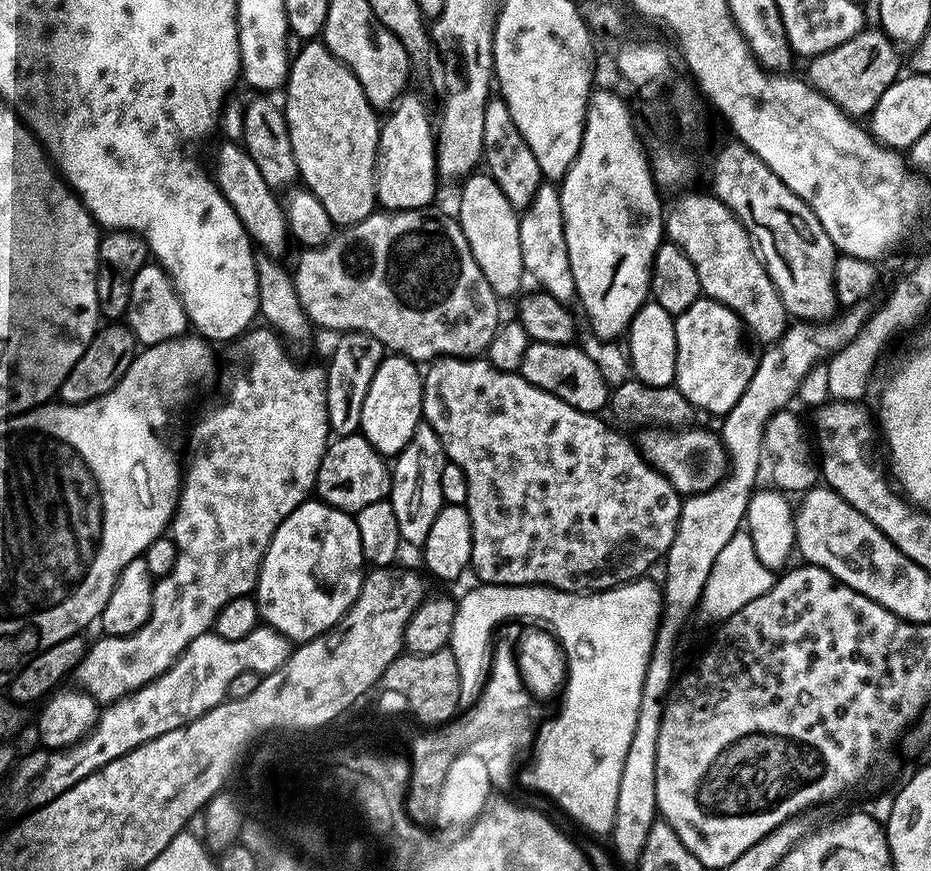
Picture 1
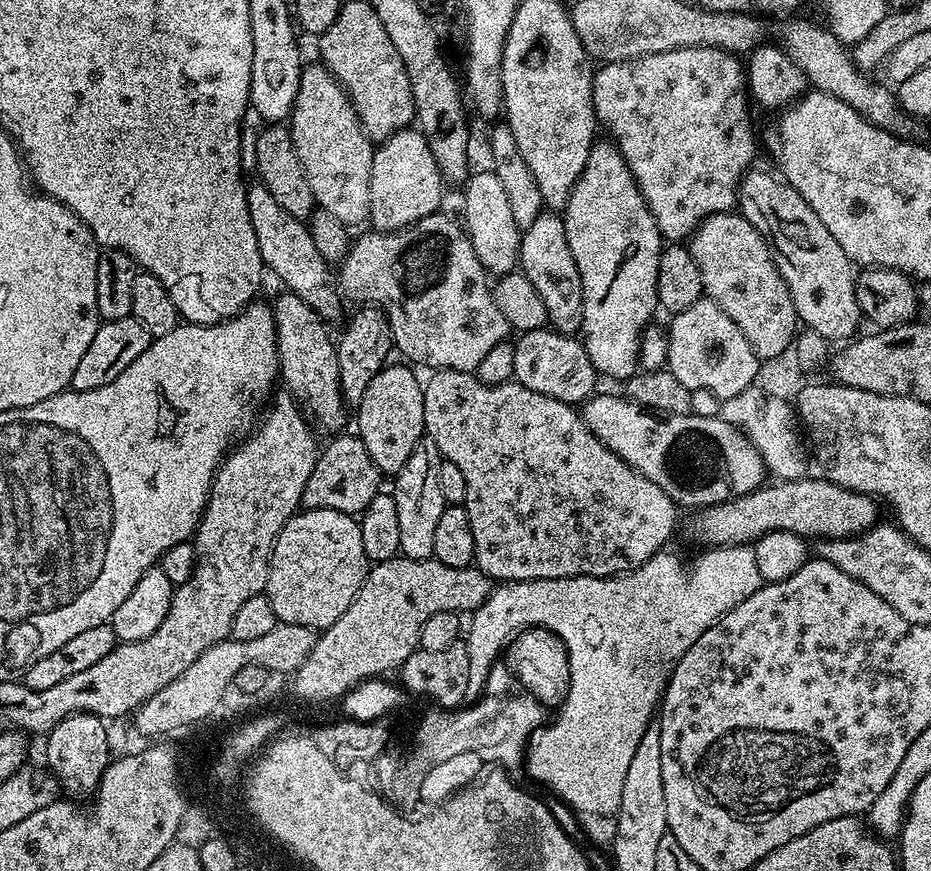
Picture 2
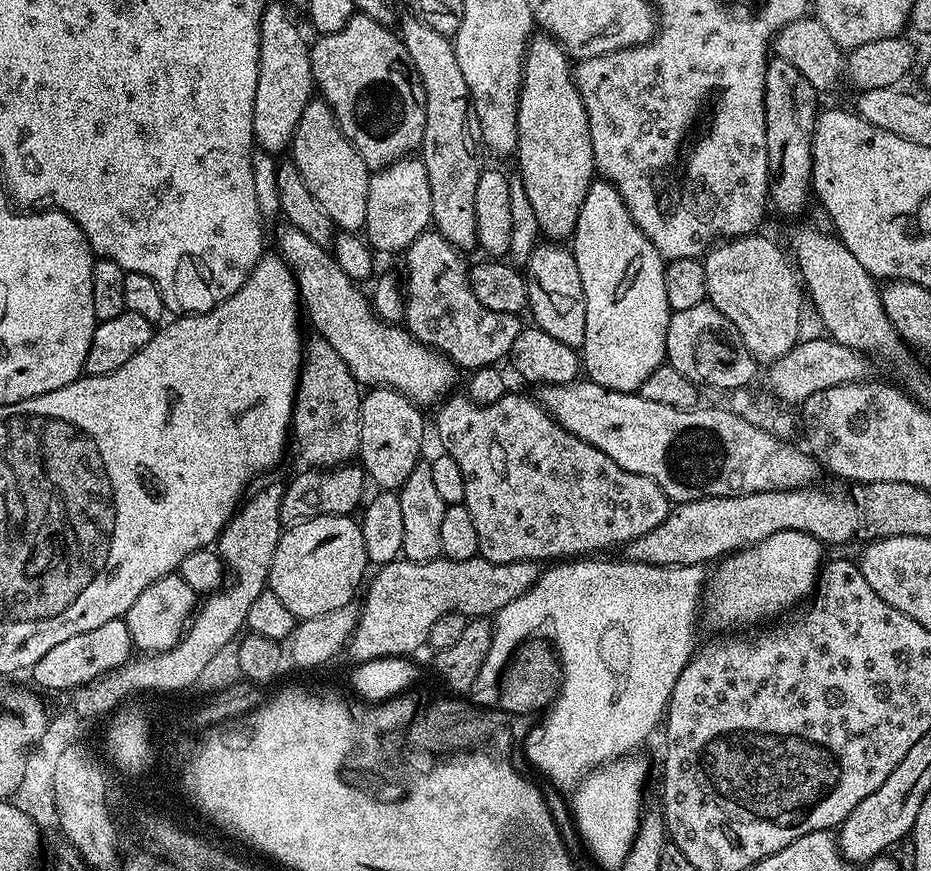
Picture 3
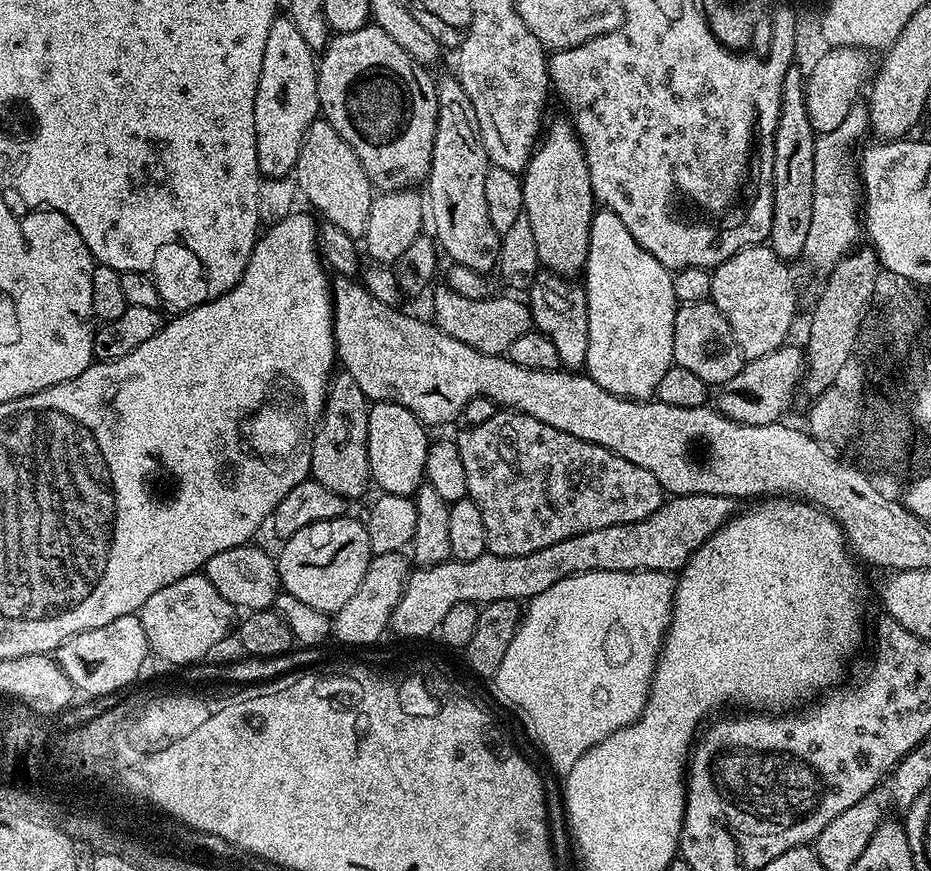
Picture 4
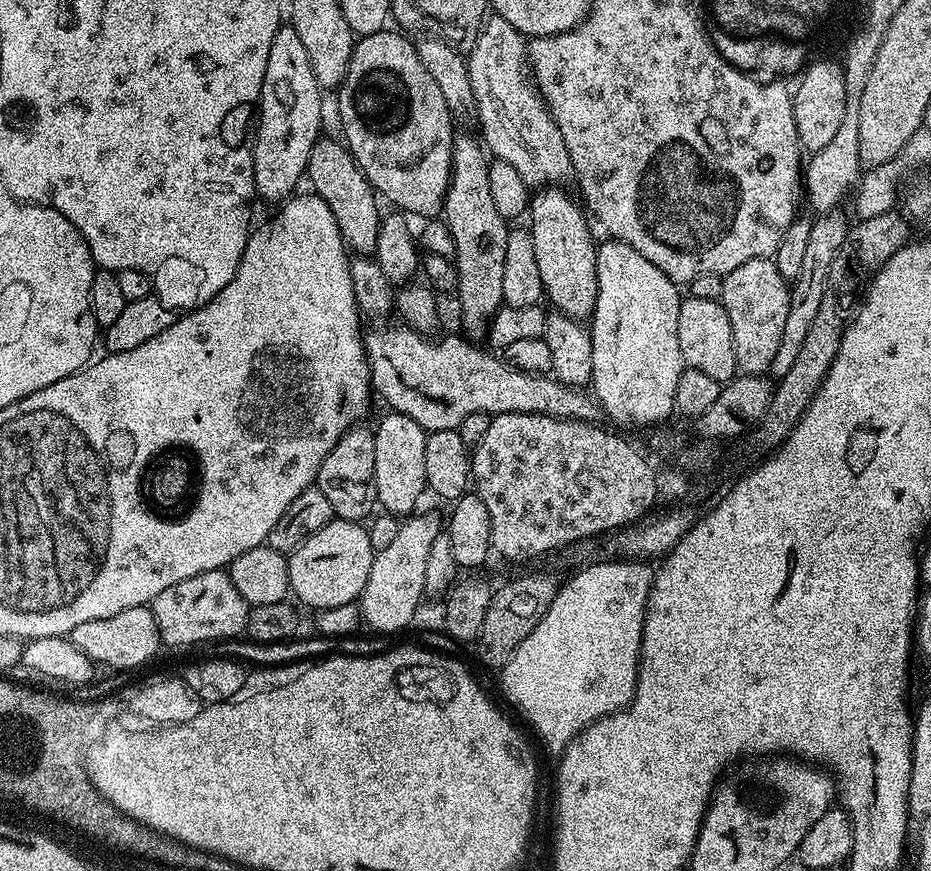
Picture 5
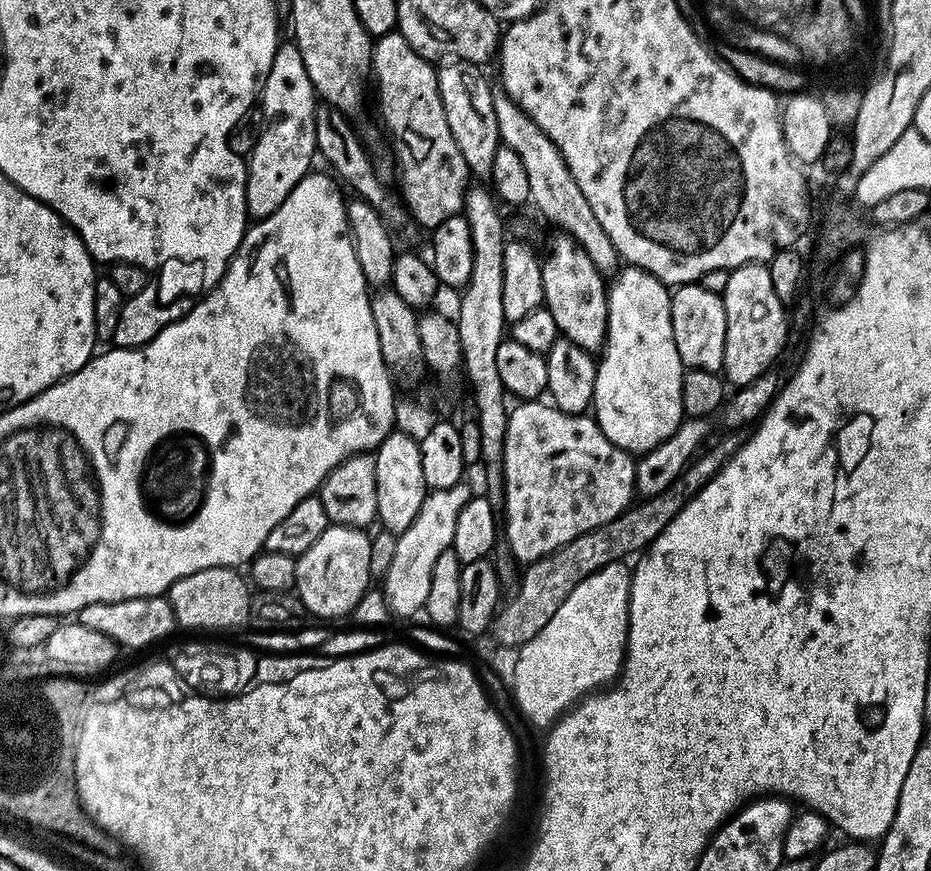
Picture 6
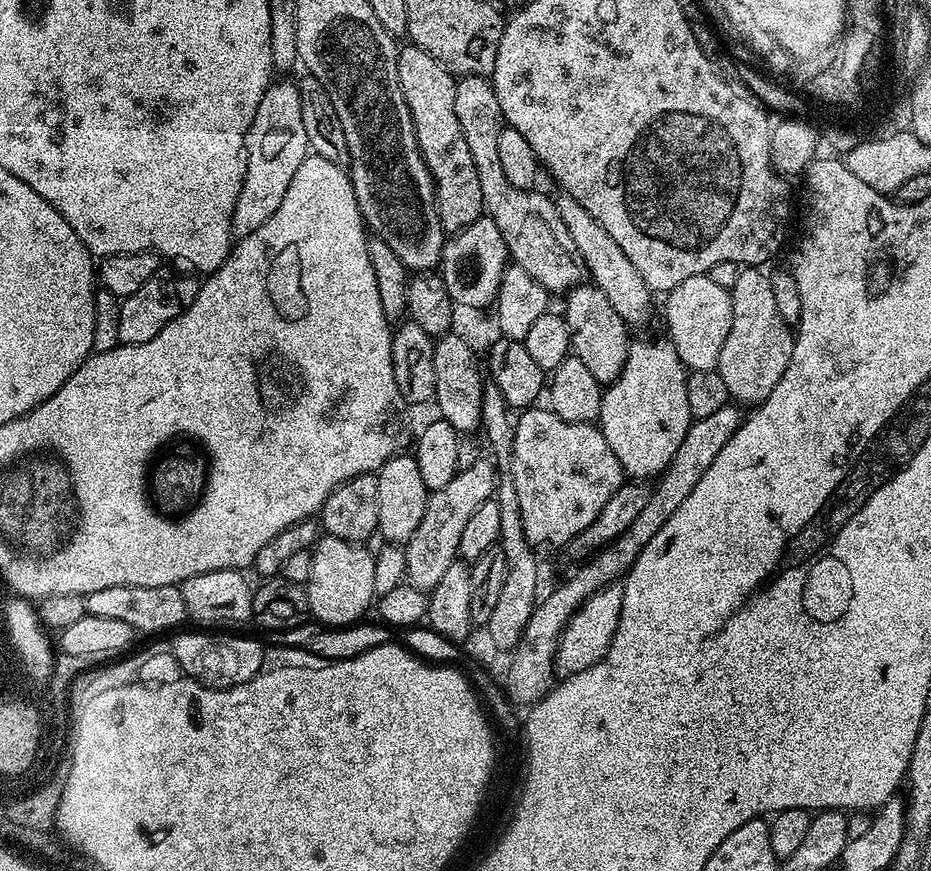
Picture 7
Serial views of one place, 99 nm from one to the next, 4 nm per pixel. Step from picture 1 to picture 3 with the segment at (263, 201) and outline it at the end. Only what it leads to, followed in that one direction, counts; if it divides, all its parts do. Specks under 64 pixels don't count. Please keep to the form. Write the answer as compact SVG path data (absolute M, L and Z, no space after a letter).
M284 226L276 244L295 274L307 323L309 320L316 327L313 328L315 335L326 338L326 342L338 350L357 384L369 389L393 388L421 406L439 405L455 389L452 387L458 375L456 365L441 352L414 338L407 327L378 319L369 297L360 293L361 285L343 272L328 248L318 246L318 242L306 238L302 230L291 226Z

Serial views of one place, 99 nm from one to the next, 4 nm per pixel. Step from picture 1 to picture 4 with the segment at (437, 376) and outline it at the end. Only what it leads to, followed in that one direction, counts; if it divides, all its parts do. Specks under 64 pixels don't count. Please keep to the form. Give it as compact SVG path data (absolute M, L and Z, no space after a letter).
M497 410L494 418L481 424L473 424L463 429L461 436L455 437L458 454L462 454L462 467L466 469L467 499L472 500L482 513L482 522L486 525L486 546L493 556L521 556L534 554L534 550L542 550L545 546L554 546L554 542L562 542L562 538L574 538L574 534L586 534L590 530L602 530L602 526L618 526L633 524L658 510L666 499L666 493L660 487L658 478L650 470L642 470L642 466L634 466L634 462L626 462L618 454L598 446L594 442L586 442L582 438L574 438L574 434L566 434L562 430L554 430L554 426L546 426L546 422L538 422L538 418L527 416L515 410Z

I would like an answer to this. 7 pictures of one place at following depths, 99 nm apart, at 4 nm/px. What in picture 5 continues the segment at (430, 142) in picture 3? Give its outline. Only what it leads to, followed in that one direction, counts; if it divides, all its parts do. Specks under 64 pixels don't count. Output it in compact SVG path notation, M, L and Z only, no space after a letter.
M457 135L453 139L452 176L444 199L442 219L448 225L456 247L454 263L458 295L460 294L460 320L464 323L462 332L469 341L480 342L487 337L490 329L488 320L495 321L504 304L502 278L510 224L502 218L502 214L498 214L494 206L488 173L490 160L483 143L473 136Z

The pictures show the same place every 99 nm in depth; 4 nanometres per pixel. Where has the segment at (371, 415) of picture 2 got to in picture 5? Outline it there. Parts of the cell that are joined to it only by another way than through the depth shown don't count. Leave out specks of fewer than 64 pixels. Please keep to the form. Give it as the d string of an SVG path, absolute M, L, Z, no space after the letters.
M389 411L388 416L380 420L380 425L375 425L374 431L374 482L376 483L376 498L379 507L385 513L397 518L407 517L417 511L416 503L420 500L420 495L425 495L428 483L426 482L426 438L428 433L414 418L410 418L401 412Z

